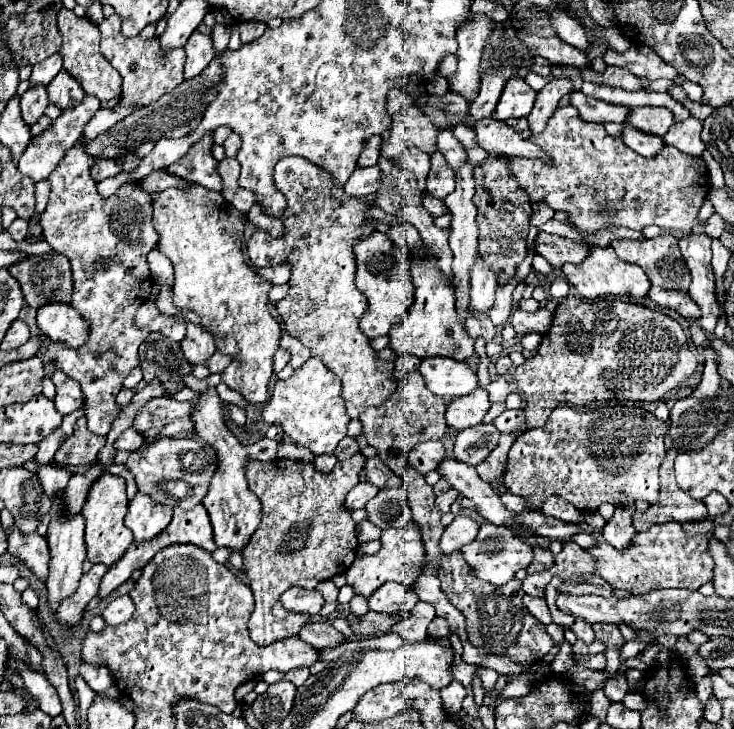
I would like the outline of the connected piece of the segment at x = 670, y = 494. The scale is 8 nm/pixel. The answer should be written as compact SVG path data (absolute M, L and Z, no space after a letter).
M669 448L659 468L659 480L661 480L659 500L651 504L645 512L633 514L633 526L637 530L645 530L645 528L651 528L653 524L663 524L663 522L685 524L685 522L707 518L705 504L701 500L691 500L691 496L677 486L675 474L673 474L675 456L677 456L677 450Z

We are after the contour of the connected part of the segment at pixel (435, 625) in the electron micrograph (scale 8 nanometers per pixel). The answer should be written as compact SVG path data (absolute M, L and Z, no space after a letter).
M435 617L428 627L429 637L447 637L449 626L444 618Z

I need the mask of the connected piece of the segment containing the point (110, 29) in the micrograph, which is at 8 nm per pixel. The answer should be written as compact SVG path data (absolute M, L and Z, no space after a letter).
M113 14L111 18L105 18L105 22L99 24L99 30L101 30L101 54L105 58L109 58L111 64L123 76L123 96L115 108L111 108L111 110L101 108L97 112L97 116L93 116L93 120L89 120L89 124L85 126L87 138L99 136L107 128L111 128L115 122L129 116L131 112L157 102L163 94L173 92L185 80L185 76L183 76L185 50L183 48L175 48L171 52L161 52L161 44L159 44L157 36L153 36L149 40L145 40L141 36L135 36L135 38L123 36L121 34L121 18L117 14Z

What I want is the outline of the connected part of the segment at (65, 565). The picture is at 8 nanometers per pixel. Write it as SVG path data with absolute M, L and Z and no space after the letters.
M57 506L51 508L51 524L47 532L47 542L49 542L49 552L51 552L51 566L49 566L49 576L47 576L47 600L53 612L57 612L59 604L65 598L75 594L79 578L83 574L81 566L83 566L83 560L87 558L83 530L85 530L83 516L77 516L77 520L69 520L69 524L65 524L65 520L57 520Z

